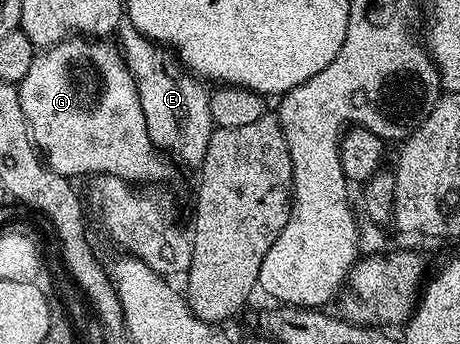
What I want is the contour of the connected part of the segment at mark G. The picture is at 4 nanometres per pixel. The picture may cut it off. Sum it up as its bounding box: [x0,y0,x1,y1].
[18,37,173,185]

